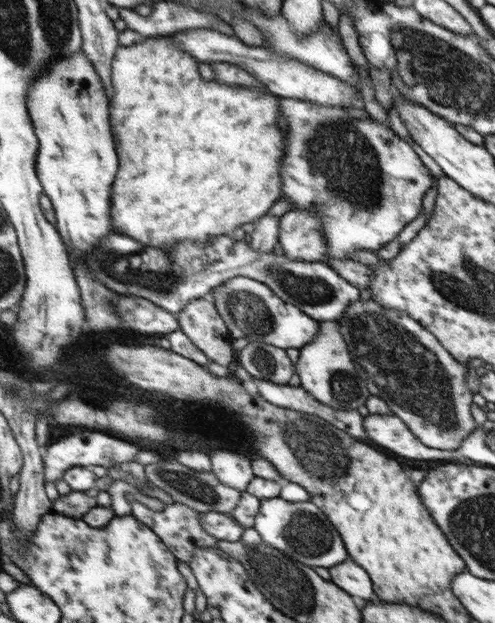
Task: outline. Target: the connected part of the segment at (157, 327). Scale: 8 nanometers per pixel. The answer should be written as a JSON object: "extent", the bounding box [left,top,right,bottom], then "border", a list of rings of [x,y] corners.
{"extent":[116,296,179,335],"border":[[[118,296],[116,312],[122,317],[124,324],[128,324],[138,333],[167,335],[179,329],[175,314],[140,296]]]}

